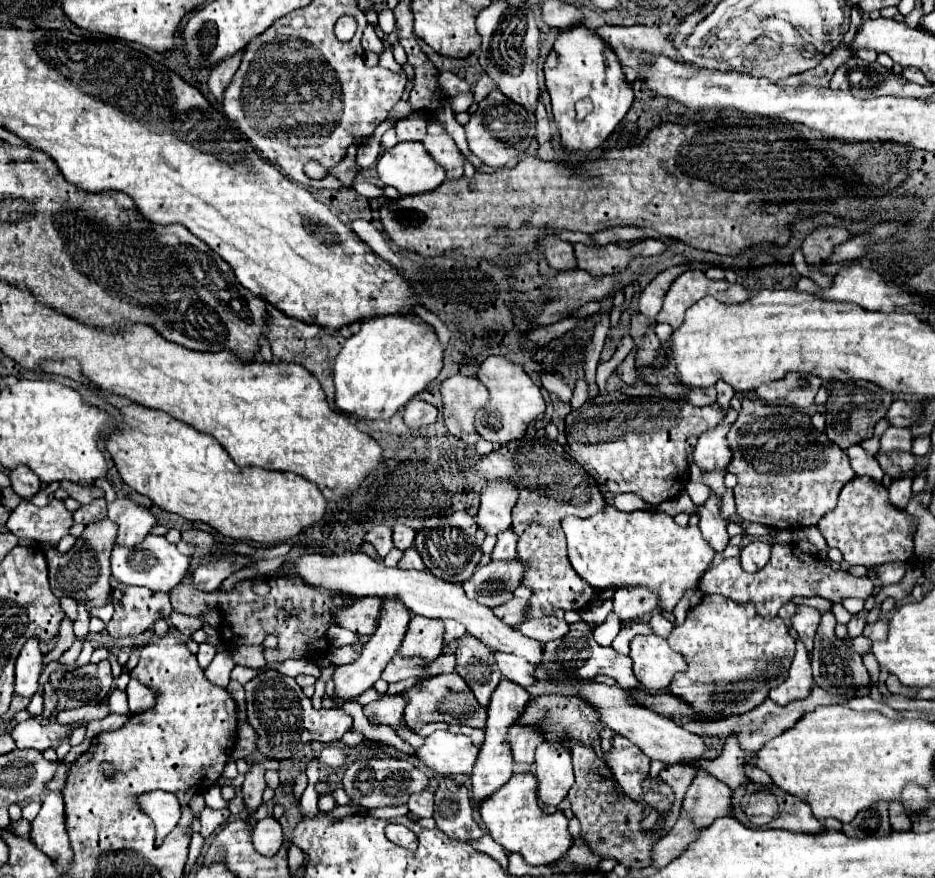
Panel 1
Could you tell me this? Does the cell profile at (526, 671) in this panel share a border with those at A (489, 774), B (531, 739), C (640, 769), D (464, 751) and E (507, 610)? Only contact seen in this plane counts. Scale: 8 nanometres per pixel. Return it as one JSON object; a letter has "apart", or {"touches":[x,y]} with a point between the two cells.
{"A":{"touches":[515,682]},"B":"apart","C":"apart","D":"apart","E":"apart"}

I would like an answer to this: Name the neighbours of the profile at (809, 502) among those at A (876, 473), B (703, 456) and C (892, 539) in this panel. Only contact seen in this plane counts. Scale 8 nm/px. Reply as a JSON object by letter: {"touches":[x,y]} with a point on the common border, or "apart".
{"A":{"touches":[849,462]},"B":{"touches":[729,447]},"C":{"touches":[836,499]}}

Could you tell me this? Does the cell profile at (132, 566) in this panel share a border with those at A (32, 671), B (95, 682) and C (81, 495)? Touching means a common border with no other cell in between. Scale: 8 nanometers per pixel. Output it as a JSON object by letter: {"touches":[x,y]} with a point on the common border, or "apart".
{"A":"apart","B":"apart","C":"apart"}

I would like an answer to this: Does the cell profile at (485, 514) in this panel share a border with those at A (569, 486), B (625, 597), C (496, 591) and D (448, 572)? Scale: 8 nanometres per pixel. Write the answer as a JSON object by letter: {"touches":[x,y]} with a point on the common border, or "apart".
{"A":{"touches":[515,500]},"B":"apart","C":"apart","D":{"touches":[476,521]}}

